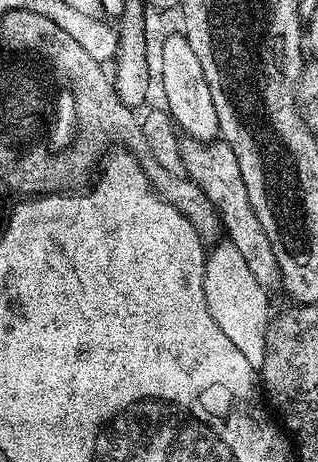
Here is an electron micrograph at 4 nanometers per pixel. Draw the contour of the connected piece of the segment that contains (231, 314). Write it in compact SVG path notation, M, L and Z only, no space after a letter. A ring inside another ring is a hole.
M237 249L221 250L208 255L205 263L204 286L207 305L222 332L246 356L246 360L256 368L262 367L267 336L265 296L257 286L255 278L249 274L241 262Z

